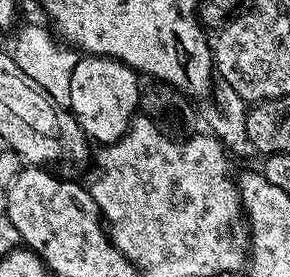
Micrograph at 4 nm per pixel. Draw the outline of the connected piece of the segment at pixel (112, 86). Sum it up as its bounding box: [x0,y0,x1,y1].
[67,54,142,144]

